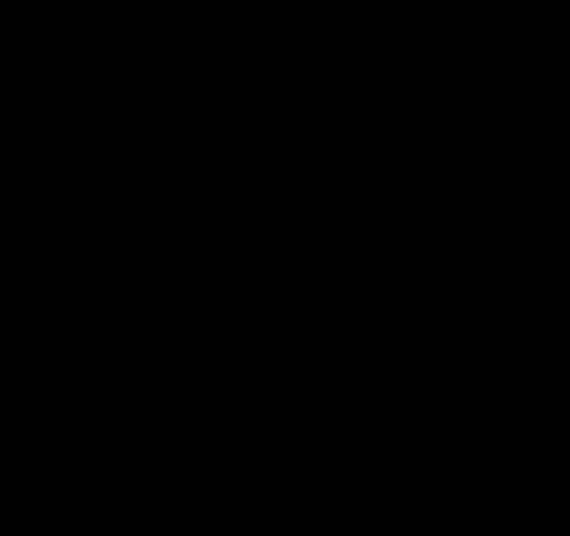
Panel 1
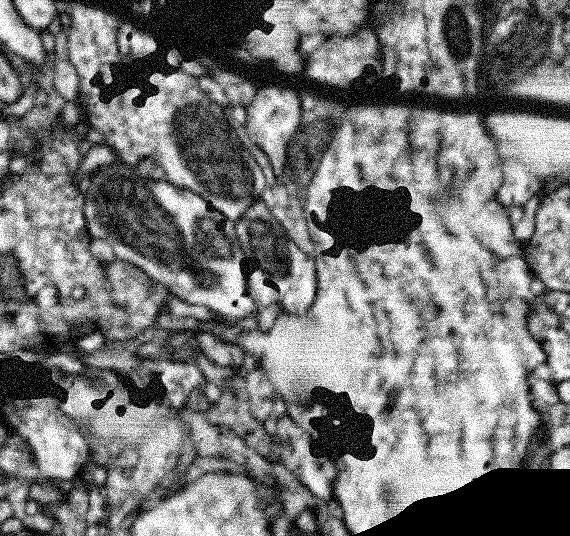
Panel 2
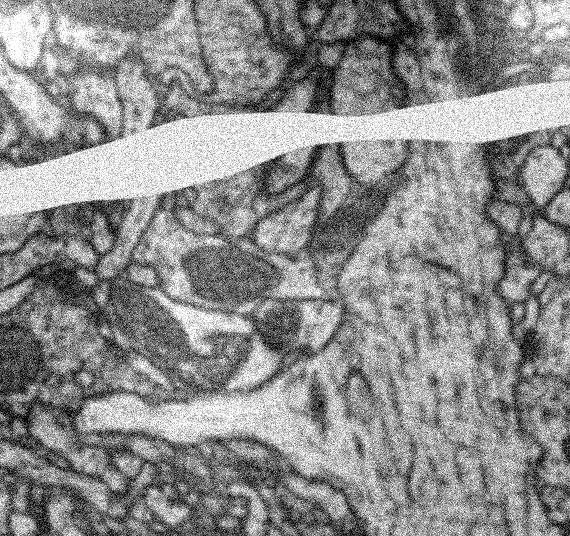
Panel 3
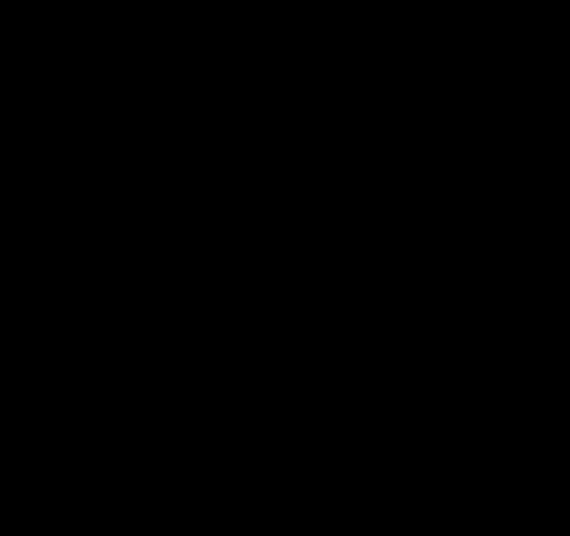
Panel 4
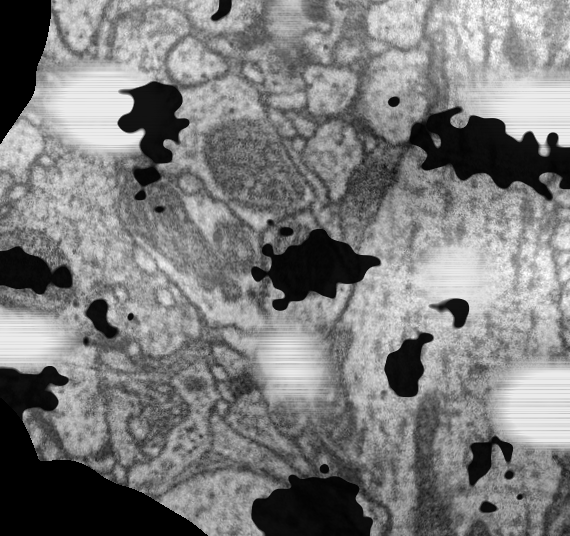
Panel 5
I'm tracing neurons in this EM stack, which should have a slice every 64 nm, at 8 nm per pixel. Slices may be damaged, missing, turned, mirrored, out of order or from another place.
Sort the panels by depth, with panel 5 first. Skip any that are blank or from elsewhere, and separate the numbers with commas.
5, 2, 3

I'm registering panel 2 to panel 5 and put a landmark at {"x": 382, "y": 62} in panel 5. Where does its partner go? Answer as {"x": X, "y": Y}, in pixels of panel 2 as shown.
{"x": 304, "y": 66}

